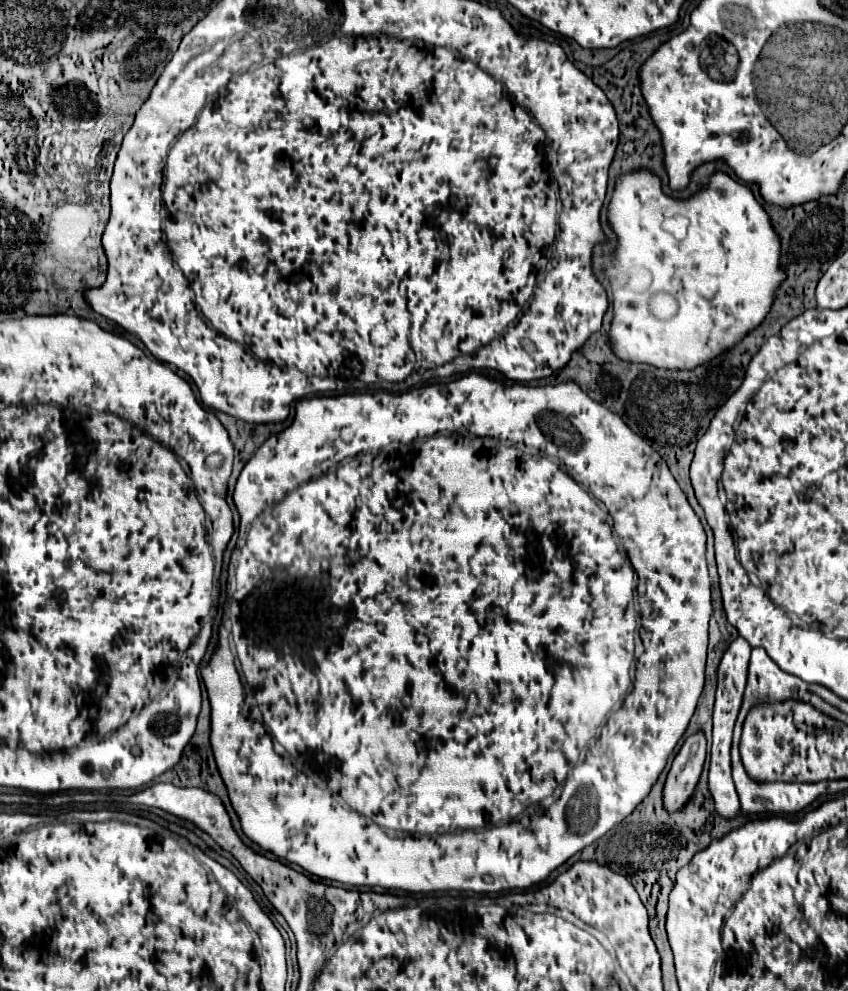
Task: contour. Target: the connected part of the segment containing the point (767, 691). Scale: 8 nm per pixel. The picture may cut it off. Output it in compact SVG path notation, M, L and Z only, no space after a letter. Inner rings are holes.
M752 648L748 684L746 684L744 702L738 716L738 730L752 706L800 698L804 692L808 692L806 682L780 670L776 662L766 654L764 648Z

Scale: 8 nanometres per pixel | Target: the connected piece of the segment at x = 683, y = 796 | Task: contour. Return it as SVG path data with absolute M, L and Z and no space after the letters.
M696 732L688 736L674 756L672 768L668 772L666 784L664 784L664 806L666 810L674 812L680 810L688 798L692 796L692 790L702 774L706 758L706 736L704 732Z

